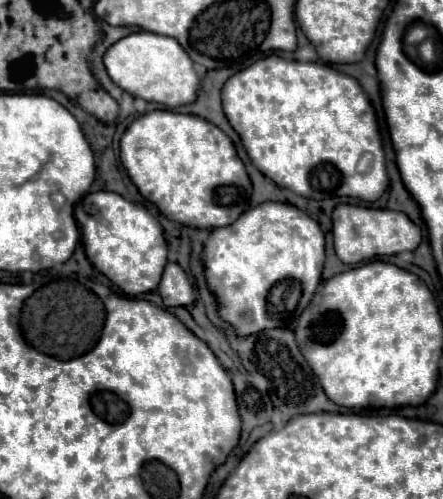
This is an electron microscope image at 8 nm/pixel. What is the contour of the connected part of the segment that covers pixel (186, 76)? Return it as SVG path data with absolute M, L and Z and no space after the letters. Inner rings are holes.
M137 32L115 42L107 50L103 62L111 80L133 96L149 102L159 102L169 108L191 104L197 100L199 76L195 72L193 60L175 38L159 36L153 32Z

